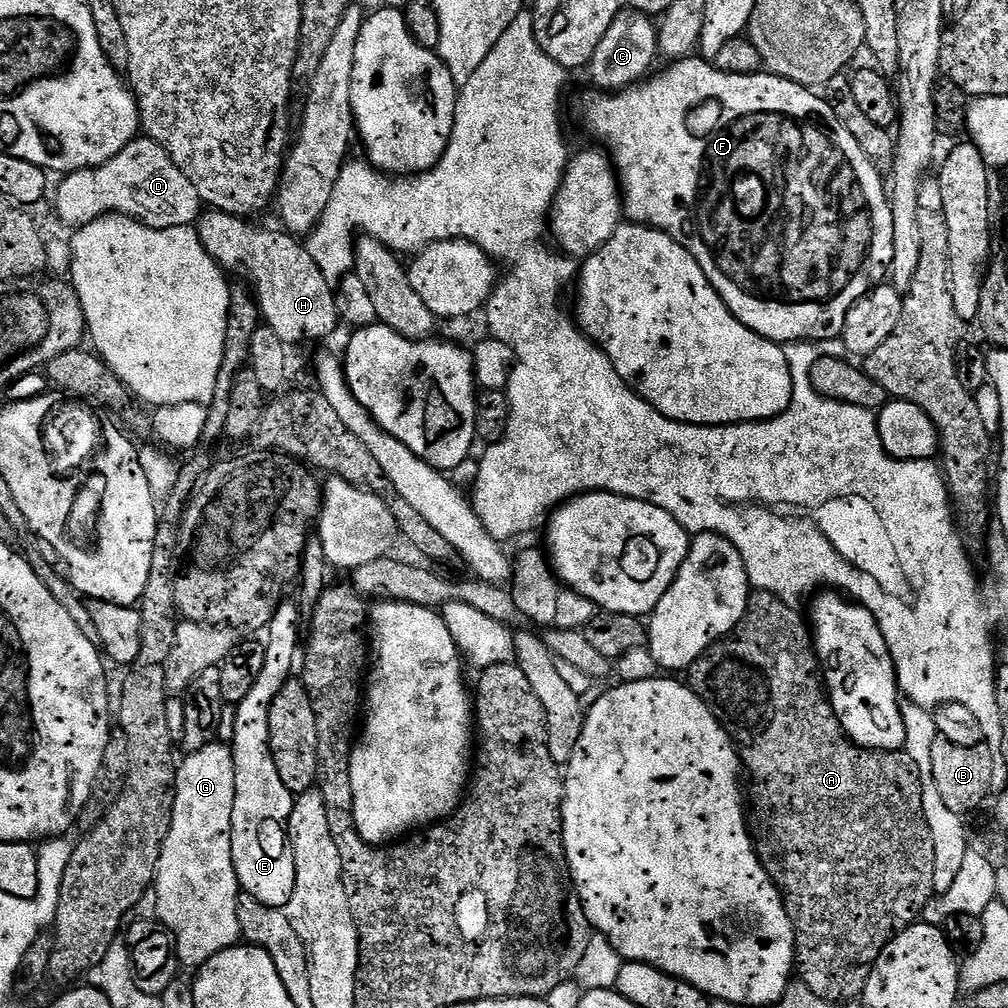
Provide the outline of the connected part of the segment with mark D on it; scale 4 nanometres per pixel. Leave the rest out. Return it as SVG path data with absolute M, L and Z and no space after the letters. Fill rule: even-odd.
M147 138L132 140L118 154L114 154L110 162L102 162L102 166L69 172L61 180L64 181L54 188L56 212L62 223L72 224L71 226L83 226L103 216L119 214L139 218L151 228L173 228L195 225L202 215L202 201L198 190L194 190L194 182L190 182L190 178L186 178L186 174L182 174L182 170L174 166L170 154L166 154L166 150L158 146L158 142Z

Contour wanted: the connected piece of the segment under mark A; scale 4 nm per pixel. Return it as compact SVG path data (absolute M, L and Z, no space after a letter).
M753 591L748 597L746 614L740 619L738 626L734 626L728 636L723 636L721 640L711 644L686 669L686 683L720 719L720 725L728 731L740 754L740 762L746 769L747 779L748 776L752 779L752 789L747 789L746 792L746 800L750 805L752 843L756 846L761 866L774 882L780 897L784 899L786 914L794 926L799 979L806 986L810 986L810 990L814 990L818 998L826 998L826 1002L840 1006L855 996L856 999L863 997L868 973L882 954L882 950L898 933L904 932L921 919L921 912L934 897L938 888L938 878L934 874L934 838L930 838L930 830L922 810L922 778L918 774L918 766L914 766L914 758L910 758L910 754L903 750L879 752L873 748L859 748L853 740L844 735L832 709L832 703L828 701L809 621L805 617L803 620L796 611L793 605L782 602L774 594Z

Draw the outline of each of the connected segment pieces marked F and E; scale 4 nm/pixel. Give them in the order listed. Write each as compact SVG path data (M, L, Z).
M685 58L669 63L667 67L668 69L665 72L658 73L659 71L657 71L655 74L641 80L639 84L634 84L631 88L624 88L621 92L613 94L603 90L591 90L592 92L586 93L580 100L580 116L584 119L585 130L598 143L608 144L606 152L616 169L616 175L622 189L623 215L633 224L646 224L649 228L656 228L660 232L670 234L670 238L674 238L674 242L682 245L692 255L694 262L698 262L698 266L702 266L706 278L714 286L714 290L720 295L722 302L738 318L738 322L742 322L751 332L756 332L767 340L774 340L781 346L787 346L793 342L835 340L843 337L844 327L846 326L846 314L850 314L853 306L867 292L885 283L888 276L888 267L892 265L892 259L894 258L894 214L892 213L892 201L889 189L886 187L885 177L884 180L880 177L881 169L877 165L872 164L870 158L866 158L866 154L862 154L862 146L858 146L858 142L854 142L854 134L850 134L850 130L846 130L846 126L842 126L838 114L834 114L834 110L830 110L830 106L824 100L823 95L817 94L811 88L803 88L802 85L794 83L793 80L784 80L781 76L773 76L764 70L756 72L752 76L726 74L722 70L718 70L715 63L703 58Z
M289 602L277 606L276 613L266 627L268 640L263 641L266 650L266 662L262 665L262 674L258 674L258 682L254 682L254 690L242 698L236 707L236 720L230 733L230 747L234 758L234 814L232 815L232 857L234 870L238 874L241 889L247 895L258 898L271 908L287 909L290 894L294 894L296 867L294 866L294 850L288 838L288 819L292 813L294 793L282 786L282 778L278 778L278 766L274 766L274 758L270 754L268 739L270 738L270 702L282 690L287 680L293 679L292 667L298 664L298 649L302 644L302 628L300 632L300 612Z

